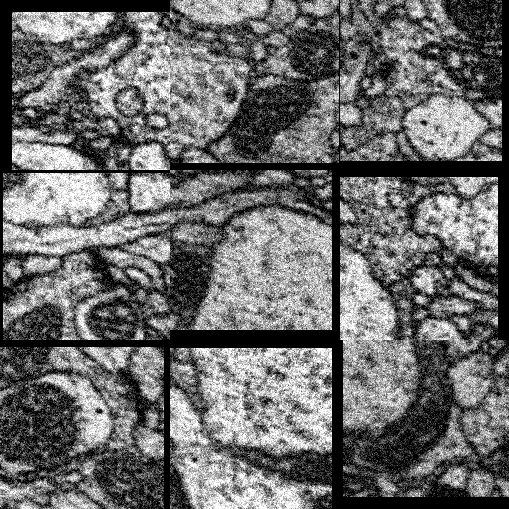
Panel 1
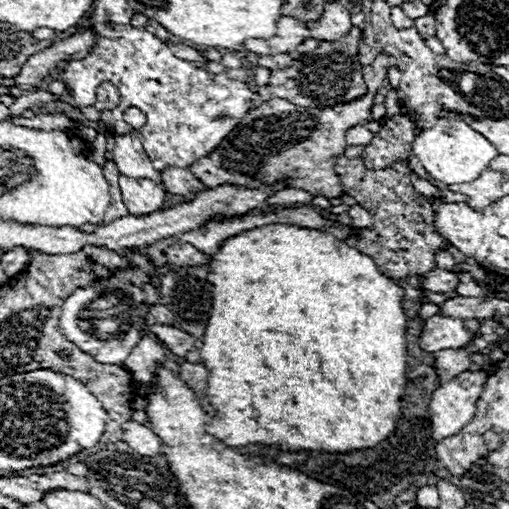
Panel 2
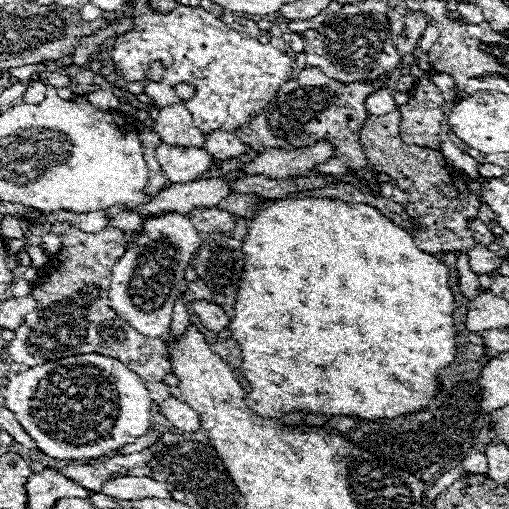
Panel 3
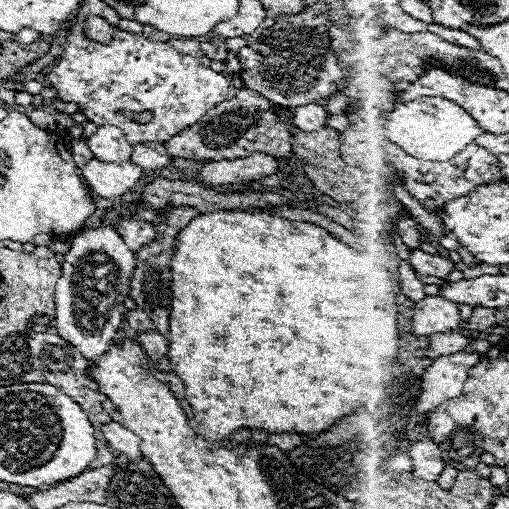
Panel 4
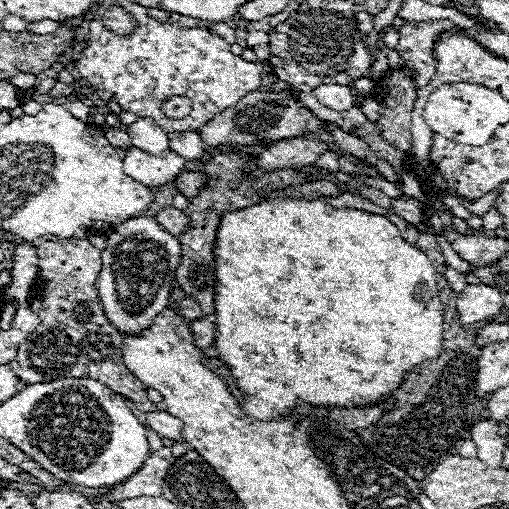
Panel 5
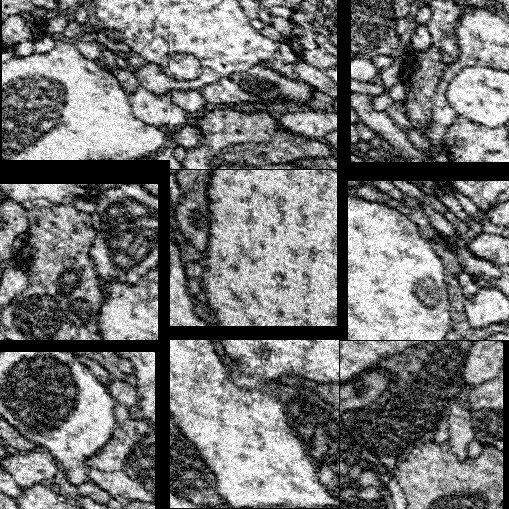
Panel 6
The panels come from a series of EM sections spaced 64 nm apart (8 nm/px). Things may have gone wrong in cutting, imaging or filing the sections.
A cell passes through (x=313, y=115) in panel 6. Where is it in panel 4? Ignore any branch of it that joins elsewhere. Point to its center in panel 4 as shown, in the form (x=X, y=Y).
(x=242, y=171)

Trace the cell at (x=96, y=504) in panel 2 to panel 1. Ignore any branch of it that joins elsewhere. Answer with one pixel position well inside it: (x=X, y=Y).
(x=68, y=504)

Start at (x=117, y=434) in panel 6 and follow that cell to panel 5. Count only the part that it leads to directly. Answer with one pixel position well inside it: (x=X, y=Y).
(x=149, y=483)

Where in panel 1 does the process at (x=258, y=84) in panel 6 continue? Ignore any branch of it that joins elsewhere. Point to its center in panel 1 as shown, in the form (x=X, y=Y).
(x=286, y=125)

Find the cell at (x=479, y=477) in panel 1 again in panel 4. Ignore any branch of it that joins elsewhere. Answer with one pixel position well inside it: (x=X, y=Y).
(x=429, y=464)

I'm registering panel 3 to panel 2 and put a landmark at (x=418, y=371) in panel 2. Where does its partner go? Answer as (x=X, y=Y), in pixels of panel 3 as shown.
(x=464, y=349)

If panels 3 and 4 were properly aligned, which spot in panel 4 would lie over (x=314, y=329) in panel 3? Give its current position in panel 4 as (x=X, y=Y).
(x=253, y=350)

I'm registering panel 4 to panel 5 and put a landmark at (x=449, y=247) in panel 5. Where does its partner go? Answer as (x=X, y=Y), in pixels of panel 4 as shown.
(x=408, y=259)

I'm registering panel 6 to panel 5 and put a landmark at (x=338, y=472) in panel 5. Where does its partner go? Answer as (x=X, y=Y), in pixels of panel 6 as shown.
(x=320, y=450)

